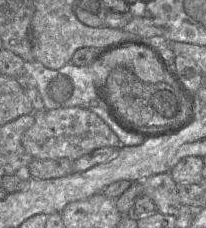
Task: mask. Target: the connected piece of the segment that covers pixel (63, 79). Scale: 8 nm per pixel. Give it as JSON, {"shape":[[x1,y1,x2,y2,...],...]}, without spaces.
{"shape":[[71,63,60,69,49,69,40,64,29,64,29,73,34,78,36,88,42,97,46,110,59,108,82,107,96,114,101,118,117,135,121,146,139,146,143,139,123,129,108,114,98,99,90,66,75,66]]}

